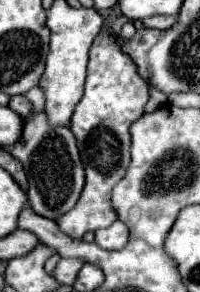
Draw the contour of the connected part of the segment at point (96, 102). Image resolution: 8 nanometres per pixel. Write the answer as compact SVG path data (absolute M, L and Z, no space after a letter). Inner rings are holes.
M102 28L102 34L94 40L94 46L90 48L90 62L88 62L88 76L86 76L86 88L82 100L76 104L76 110L70 120L70 130L74 132L78 140L78 150L82 156L82 162L86 166L86 186L82 192L82 198L70 210L70 214L64 214L64 218L58 218L58 226L70 234L72 238L82 238L88 230L106 228L116 220L116 214L110 210L110 194L112 188L122 180L122 174L126 172L126 166L130 162L130 124L144 114L144 106L148 102L148 82L138 74L136 64L128 54L122 52L118 42L114 40L114 34L110 34L108 28Z

